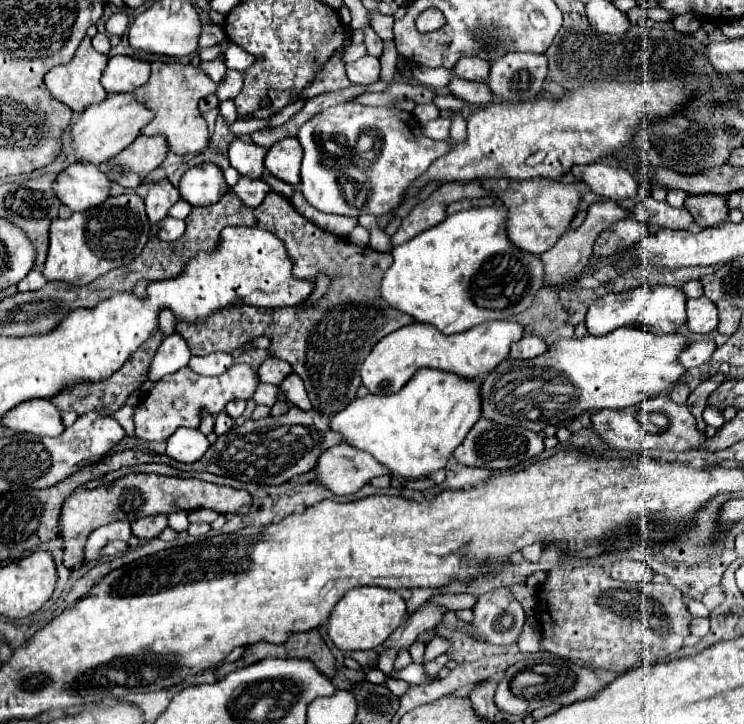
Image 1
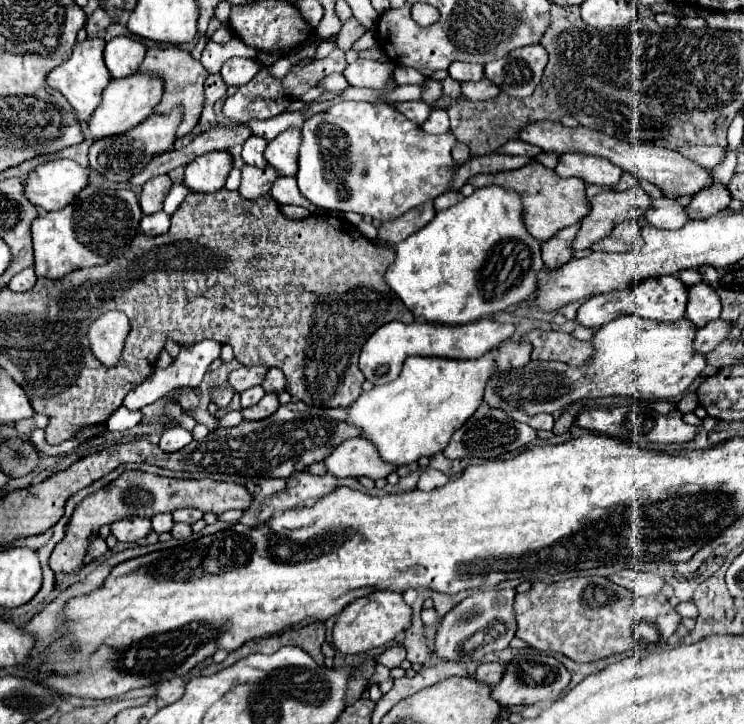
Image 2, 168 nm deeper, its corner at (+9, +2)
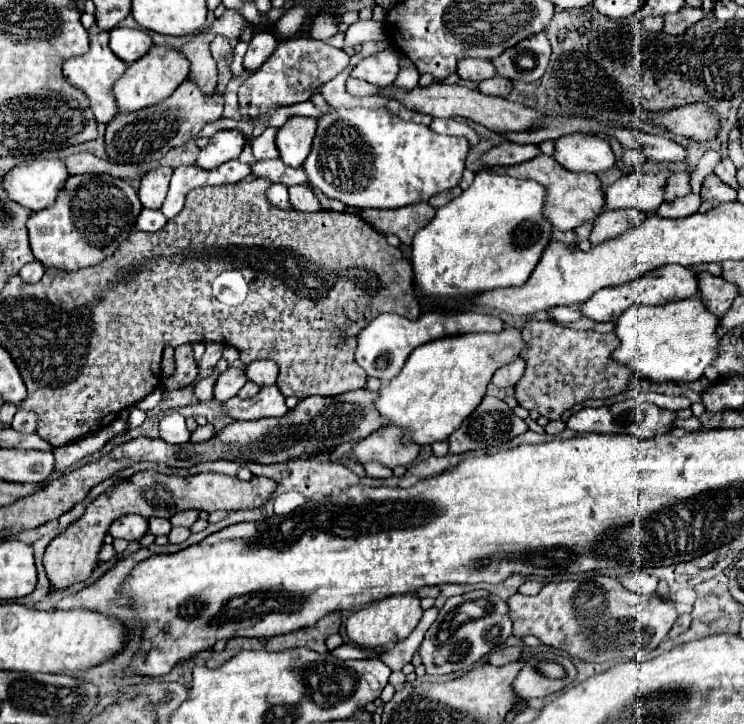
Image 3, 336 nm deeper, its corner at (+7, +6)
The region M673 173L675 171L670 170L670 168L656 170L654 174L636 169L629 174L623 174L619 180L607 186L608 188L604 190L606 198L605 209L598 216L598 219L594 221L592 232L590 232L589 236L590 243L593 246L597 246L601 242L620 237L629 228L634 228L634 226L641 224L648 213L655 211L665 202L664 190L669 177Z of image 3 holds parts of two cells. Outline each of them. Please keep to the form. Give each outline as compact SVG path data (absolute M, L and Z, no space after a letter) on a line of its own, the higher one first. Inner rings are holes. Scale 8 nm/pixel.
M636 169L623 174L605 189L605 209L635 209L643 213L655 211L665 202L664 190L674 170L656 170L648 173Z
M635 209L607 210L594 221L589 240L593 246L601 242L610 241L626 233L629 228L634 228L646 219L647 213Z

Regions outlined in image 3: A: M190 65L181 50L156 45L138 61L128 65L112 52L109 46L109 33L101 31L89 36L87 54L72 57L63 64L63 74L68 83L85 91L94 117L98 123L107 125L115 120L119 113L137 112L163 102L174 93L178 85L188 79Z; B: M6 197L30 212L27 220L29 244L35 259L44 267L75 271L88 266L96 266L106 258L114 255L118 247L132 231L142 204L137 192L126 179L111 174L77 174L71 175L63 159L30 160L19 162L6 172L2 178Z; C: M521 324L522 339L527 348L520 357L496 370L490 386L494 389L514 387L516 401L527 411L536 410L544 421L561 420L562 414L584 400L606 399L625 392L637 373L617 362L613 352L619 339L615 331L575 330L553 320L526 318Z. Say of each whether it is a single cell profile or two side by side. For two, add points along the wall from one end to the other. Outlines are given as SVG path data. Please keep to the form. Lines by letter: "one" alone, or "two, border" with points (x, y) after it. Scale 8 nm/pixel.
A: two, border (129, 65), (113, 84), (114, 102), (119, 112)
B: two, border (70, 174), (51, 205), (30, 213)
C: two, border (520, 357), (525, 361), (524, 371), (514, 384), (514, 387)

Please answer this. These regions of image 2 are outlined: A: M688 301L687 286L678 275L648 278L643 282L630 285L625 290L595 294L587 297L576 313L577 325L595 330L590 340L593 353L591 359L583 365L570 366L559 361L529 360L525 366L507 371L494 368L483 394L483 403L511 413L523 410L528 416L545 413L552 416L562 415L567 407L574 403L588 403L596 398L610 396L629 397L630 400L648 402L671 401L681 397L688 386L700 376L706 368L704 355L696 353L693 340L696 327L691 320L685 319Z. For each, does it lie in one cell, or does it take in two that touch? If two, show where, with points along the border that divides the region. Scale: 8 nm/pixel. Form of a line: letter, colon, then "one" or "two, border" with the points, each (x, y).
A: two, border (684, 317), (673, 321), (660, 321), (628, 313), (619, 315), (595, 330)

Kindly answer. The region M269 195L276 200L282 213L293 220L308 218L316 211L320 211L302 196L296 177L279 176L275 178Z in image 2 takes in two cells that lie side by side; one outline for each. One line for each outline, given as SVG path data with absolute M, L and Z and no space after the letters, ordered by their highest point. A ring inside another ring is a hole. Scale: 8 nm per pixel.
M279 176L275 178L269 195L276 200L278 205L295 204L296 206L302 206L302 208L313 214L320 211L312 202L302 196L300 189L298 189L296 177Z
M279 204L280 210L282 213L287 216L288 218L292 218L293 220L301 220L304 218L310 217L313 213L310 213L309 210L302 208L302 206L296 206L295 204Z

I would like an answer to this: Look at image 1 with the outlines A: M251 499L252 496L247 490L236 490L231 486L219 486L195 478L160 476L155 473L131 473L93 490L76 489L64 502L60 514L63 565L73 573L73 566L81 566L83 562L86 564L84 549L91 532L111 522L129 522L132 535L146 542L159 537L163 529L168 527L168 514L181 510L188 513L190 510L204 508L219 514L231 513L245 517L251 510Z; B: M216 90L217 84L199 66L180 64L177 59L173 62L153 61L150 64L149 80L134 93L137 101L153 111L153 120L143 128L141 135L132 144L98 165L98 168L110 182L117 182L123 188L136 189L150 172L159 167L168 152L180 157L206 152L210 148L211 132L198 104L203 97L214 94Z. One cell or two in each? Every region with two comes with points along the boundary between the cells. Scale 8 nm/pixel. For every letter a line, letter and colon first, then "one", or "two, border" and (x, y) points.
A: two, border (166, 515), (149, 515), (129, 522)
B: two, border (141, 135), (161, 133), (166, 138), (170, 151)

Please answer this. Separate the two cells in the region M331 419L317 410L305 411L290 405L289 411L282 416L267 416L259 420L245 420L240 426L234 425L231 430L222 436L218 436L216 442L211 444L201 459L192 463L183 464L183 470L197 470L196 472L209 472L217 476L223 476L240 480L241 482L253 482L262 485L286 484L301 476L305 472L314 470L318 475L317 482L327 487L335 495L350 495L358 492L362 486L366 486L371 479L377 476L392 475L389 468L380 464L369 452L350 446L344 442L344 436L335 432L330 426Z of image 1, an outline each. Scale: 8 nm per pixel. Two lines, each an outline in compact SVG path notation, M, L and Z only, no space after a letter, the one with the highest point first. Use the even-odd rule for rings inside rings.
M290 405L289 411L282 416L270 415L259 420L245 420L240 426L234 425L229 432L218 436L201 459L183 464L183 470L209 472L245 483L280 486L315 470L321 454L344 441L344 436L331 429L330 423L330 417L317 410L305 411Z
M344 441L321 454L314 472L318 475L317 482L335 495L356 493L372 478L392 475L372 454Z

